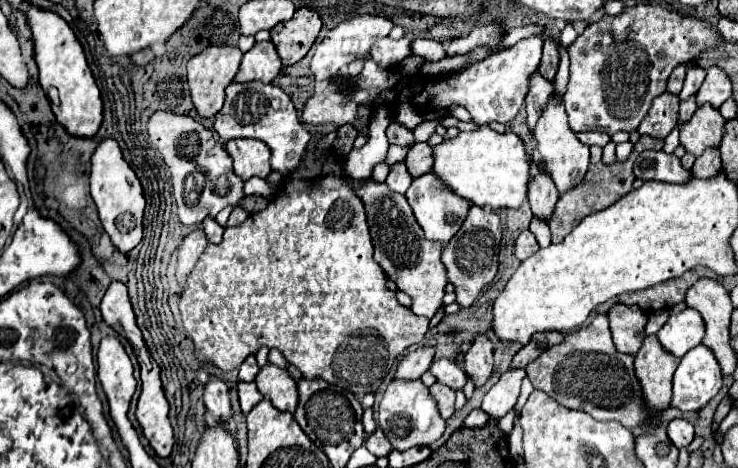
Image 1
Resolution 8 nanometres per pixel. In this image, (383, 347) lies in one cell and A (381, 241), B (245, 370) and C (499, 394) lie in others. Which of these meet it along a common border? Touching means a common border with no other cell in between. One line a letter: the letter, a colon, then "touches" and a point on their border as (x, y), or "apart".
A: touches (369, 228)
B: touches (245, 358)
C: apart

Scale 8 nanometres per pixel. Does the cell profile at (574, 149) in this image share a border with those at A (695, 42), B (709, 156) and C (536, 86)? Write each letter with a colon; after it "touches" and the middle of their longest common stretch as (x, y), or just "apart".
A: touches (567, 116)
B: apart
C: touches (542, 111)

